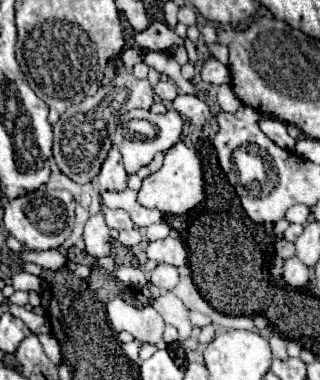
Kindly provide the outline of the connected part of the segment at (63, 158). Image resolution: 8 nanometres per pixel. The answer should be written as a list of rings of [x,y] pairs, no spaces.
[[[128,72],[116,74],[116,78],[110,84],[100,86],[94,96],[88,96],[80,104],[70,106],[60,116],[60,120],[54,124],[54,148],[52,148],[52,152],[54,152],[56,166],[70,180],[74,180],[78,184],[92,182],[100,174],[100,168],[102,168],[102,164],[112,148],[118,118],[124,112],[134,110],[134,108],[148,110],[152,104],[154,104],[154,90],[146,78],[138,80]]]

